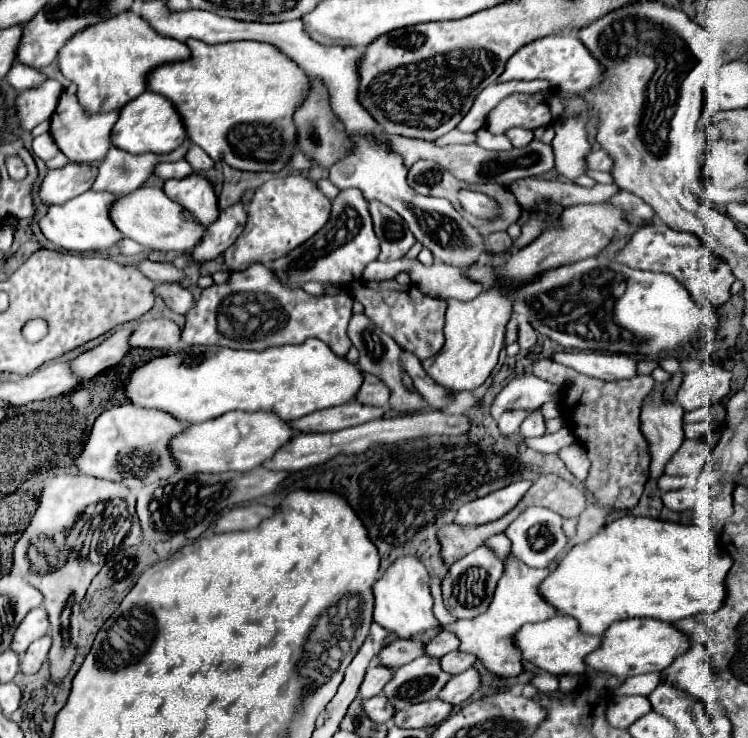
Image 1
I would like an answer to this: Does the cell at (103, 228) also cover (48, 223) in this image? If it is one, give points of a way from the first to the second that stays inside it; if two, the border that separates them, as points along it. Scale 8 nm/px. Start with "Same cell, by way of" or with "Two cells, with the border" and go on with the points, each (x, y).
Same cell, by way of (86, 219), (52, 230)

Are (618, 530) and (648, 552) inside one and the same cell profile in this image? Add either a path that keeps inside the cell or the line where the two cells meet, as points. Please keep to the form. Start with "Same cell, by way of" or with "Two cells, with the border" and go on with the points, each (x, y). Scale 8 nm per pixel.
Same cell, by way of (651, 543)

